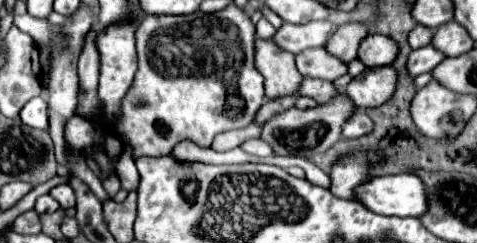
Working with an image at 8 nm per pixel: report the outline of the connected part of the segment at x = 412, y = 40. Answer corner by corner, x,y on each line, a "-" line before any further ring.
420,24
416,28
412,28
412,32
408,34
408,44
410,44
412,50
428,46
430,40
432,40
432,30
426,28
426,26
420,26

